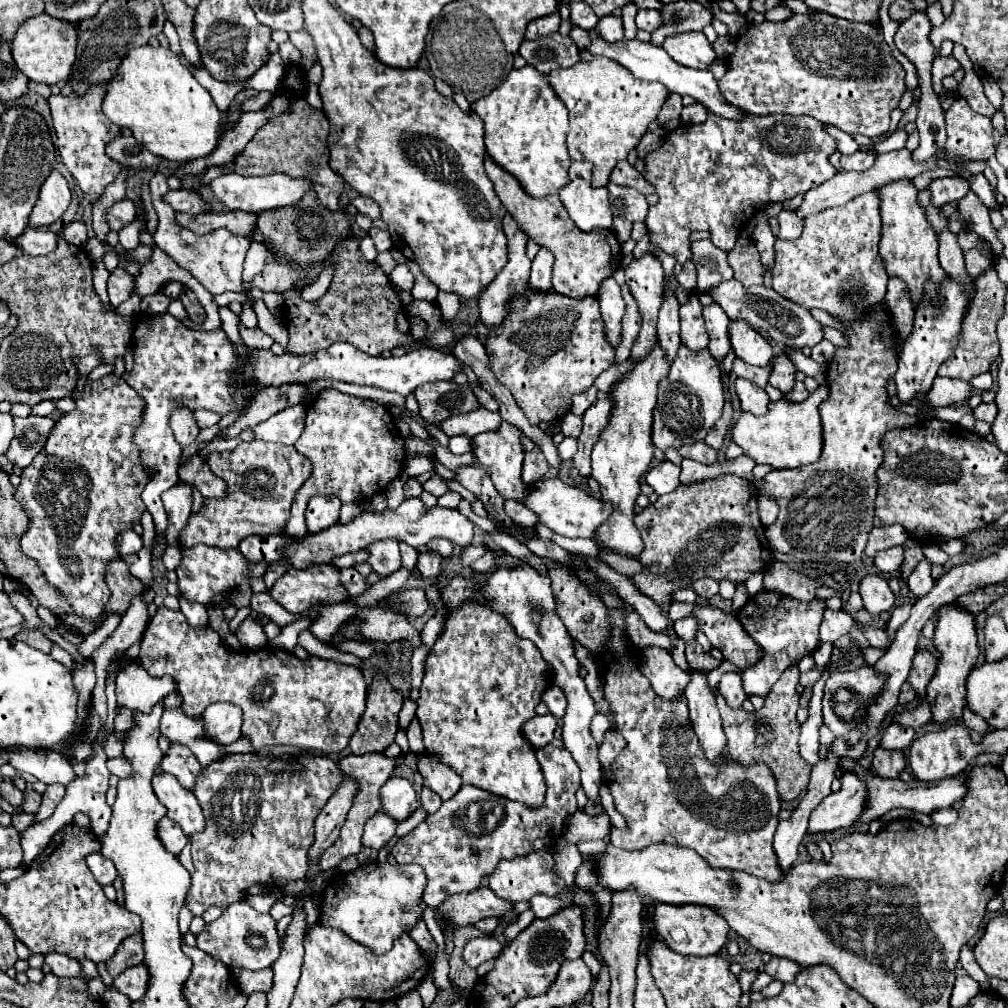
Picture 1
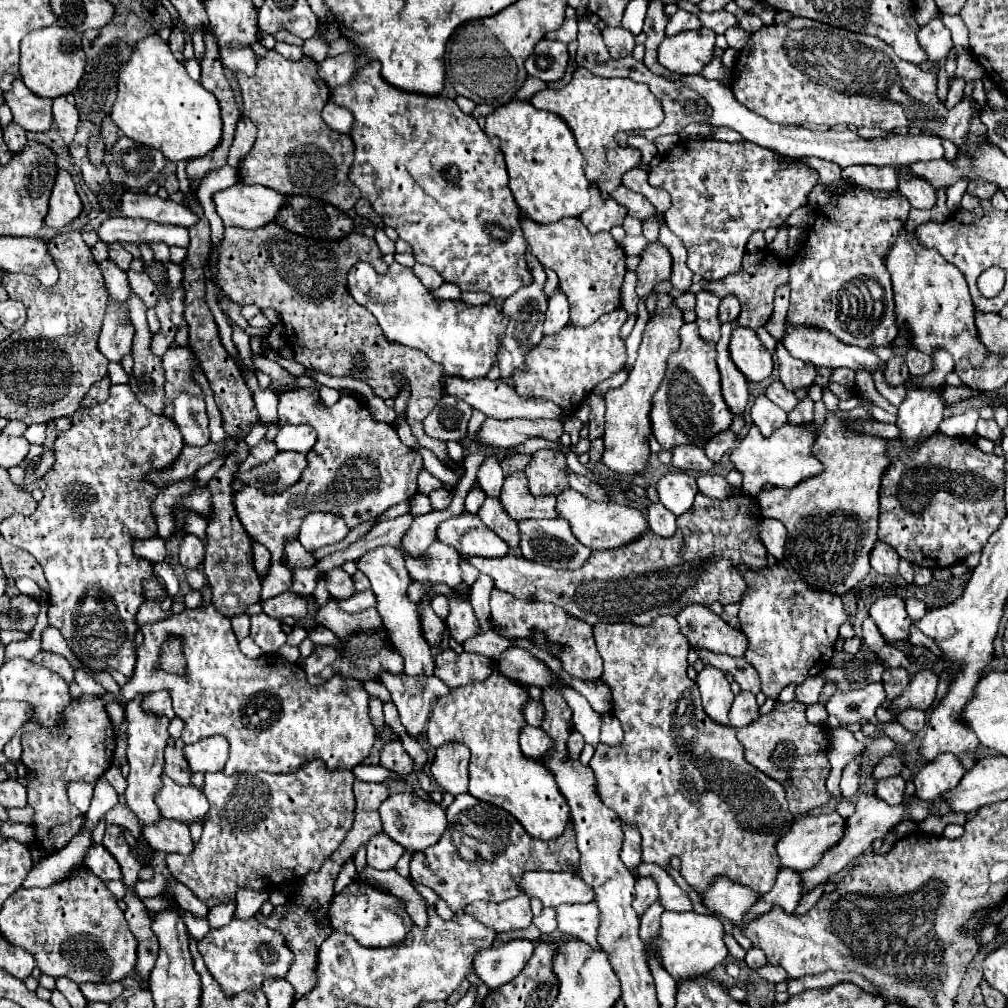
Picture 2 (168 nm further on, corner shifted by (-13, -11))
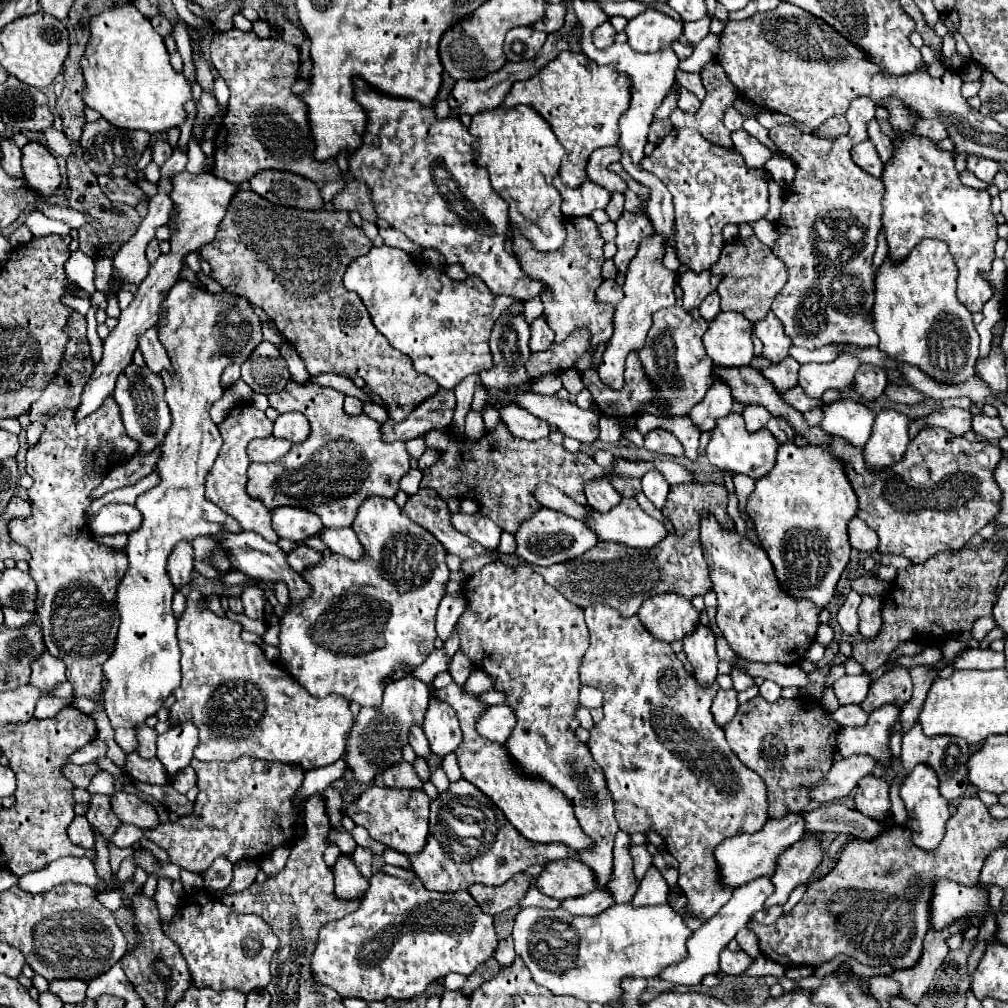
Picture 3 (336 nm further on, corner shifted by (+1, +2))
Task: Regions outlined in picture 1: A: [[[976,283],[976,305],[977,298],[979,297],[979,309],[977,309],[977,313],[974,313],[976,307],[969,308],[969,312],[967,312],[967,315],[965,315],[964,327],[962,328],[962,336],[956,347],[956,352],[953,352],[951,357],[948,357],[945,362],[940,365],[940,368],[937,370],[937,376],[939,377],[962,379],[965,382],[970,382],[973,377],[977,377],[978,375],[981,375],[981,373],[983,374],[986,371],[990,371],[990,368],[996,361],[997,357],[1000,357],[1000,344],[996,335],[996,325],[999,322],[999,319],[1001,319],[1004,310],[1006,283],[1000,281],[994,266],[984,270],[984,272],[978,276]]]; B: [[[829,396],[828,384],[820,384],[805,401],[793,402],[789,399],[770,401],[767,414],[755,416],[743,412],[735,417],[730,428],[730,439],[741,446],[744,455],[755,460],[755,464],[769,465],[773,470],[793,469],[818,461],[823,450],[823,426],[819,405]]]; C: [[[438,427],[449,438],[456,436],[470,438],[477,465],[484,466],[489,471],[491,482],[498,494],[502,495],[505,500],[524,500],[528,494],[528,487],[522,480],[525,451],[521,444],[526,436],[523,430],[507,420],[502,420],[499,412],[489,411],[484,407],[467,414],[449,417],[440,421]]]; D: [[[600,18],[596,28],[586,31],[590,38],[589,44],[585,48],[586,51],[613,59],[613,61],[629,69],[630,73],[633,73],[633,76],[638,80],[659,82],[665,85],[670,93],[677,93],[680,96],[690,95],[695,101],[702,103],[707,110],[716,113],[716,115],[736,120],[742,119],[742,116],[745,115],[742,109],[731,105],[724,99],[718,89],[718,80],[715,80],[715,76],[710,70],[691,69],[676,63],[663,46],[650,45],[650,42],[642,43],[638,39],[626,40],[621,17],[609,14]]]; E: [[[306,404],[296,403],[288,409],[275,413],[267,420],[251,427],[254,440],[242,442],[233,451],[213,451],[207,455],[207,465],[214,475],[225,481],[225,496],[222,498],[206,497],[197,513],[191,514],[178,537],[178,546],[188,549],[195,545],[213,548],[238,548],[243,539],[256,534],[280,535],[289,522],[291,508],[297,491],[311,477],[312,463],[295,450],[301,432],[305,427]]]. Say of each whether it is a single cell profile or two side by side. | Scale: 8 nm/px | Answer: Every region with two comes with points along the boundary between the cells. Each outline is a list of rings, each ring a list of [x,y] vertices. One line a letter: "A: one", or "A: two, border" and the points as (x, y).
A: one
B: one
C: two, border (502, 420), (493, 430), (478, 432), (470, 438)
D: two, border (596, 28), (609, 41), (624, 38)
E: two, border (254, 440), (260, 439), (294, 446)

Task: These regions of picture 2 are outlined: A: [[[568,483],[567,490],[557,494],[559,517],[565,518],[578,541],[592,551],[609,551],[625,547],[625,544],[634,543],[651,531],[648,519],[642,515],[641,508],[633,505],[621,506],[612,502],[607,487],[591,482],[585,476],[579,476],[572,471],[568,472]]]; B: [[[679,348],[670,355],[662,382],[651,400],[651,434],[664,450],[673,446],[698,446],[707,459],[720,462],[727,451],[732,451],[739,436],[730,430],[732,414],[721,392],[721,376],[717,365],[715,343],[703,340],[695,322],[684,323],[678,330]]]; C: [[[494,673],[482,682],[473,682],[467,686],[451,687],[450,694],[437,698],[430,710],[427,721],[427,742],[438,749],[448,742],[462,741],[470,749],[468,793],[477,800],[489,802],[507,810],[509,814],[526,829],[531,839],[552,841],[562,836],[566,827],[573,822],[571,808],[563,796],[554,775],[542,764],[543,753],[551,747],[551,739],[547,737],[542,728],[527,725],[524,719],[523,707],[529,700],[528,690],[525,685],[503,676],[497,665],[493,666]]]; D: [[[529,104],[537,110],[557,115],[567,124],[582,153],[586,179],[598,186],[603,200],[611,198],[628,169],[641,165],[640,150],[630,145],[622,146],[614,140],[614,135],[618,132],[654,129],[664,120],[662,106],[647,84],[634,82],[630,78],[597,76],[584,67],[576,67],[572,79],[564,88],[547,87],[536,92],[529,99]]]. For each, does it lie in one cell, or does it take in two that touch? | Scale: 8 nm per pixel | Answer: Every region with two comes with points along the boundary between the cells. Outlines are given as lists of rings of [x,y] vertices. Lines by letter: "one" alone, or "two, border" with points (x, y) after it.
A: two, border (569, 487), (571, 486), (592, 500), (610, 501)
B: two, border (729, 429), (718, 431), (712, 435), (702, 445), (703, 447)
C: two, border (526, 725), (518, 731), (518, 747), (526, 755), (540, 761)
D: one

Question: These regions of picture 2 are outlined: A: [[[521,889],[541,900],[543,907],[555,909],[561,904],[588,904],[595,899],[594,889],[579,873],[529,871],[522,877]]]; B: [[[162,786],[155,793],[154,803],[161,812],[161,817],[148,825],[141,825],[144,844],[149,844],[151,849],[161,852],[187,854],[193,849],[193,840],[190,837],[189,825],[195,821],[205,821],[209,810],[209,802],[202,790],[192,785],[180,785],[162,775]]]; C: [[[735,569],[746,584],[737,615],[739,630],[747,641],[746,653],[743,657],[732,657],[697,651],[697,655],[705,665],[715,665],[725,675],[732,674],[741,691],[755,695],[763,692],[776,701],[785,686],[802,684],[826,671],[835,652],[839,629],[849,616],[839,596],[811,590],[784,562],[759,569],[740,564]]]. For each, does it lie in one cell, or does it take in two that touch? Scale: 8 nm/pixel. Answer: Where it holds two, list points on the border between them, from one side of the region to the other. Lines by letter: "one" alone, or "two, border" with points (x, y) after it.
A: one
B: two, border (161, 817), (176, 819), (188, 825)
C: two, border (742, 657), (757, 672), (761, 691)

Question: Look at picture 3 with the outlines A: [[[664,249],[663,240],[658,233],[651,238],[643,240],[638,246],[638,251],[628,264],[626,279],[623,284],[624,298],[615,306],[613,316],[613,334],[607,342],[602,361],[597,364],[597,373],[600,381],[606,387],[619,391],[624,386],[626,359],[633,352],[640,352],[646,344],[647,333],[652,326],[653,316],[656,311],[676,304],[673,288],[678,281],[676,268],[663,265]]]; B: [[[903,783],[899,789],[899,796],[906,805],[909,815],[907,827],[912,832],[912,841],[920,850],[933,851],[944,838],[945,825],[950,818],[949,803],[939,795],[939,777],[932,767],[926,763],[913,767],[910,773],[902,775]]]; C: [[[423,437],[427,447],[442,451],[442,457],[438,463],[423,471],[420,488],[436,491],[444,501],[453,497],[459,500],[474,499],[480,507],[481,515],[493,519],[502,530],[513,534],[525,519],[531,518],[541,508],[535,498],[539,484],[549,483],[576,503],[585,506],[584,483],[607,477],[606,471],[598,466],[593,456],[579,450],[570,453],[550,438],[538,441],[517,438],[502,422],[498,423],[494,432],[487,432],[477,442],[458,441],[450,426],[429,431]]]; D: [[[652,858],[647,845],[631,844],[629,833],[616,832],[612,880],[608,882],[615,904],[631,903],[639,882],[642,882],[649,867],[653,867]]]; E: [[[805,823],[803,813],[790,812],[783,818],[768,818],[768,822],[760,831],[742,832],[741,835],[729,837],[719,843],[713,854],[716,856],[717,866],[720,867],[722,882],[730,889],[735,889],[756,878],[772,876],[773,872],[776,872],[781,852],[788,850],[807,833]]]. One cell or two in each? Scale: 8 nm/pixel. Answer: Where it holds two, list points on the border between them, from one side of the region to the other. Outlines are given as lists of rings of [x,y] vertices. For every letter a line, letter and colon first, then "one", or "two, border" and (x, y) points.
A: one
B: one
C: one
D: two, border (631, 844), (629, 853), (632, 859), (632, 872), (639, 881)
E: one

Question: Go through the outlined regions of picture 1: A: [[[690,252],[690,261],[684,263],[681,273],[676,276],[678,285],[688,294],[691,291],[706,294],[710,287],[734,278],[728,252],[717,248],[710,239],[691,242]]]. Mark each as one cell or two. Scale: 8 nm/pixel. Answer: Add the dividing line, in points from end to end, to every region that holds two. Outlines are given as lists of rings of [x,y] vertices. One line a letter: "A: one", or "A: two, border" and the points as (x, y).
A: two, border (690, 259), (695, 270), (695, 290)

